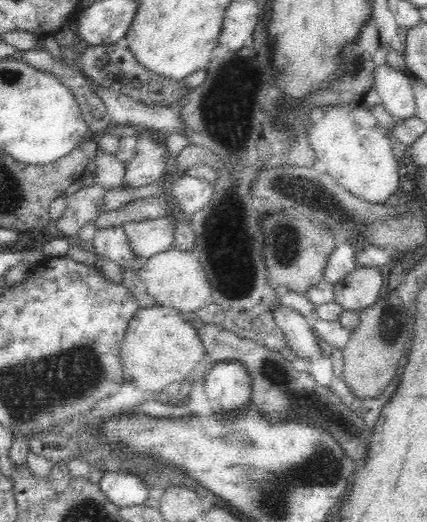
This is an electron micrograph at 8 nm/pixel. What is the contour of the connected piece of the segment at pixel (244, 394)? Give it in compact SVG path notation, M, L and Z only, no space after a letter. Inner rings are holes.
M219 361L204 375L204 392L214 413L245 409L252 394L252 379L239 361Z

